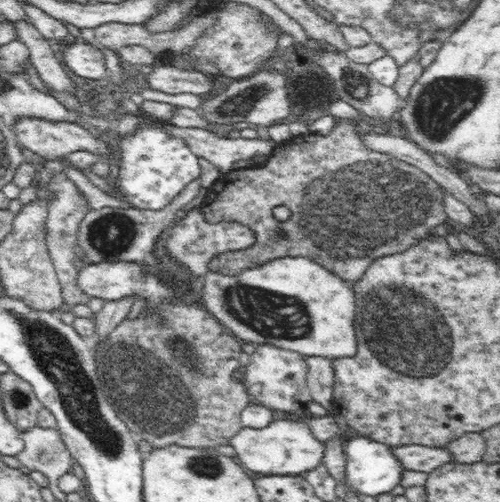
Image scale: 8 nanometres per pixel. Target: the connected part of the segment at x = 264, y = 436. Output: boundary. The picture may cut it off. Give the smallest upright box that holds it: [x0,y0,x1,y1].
[230,419,326,476]

